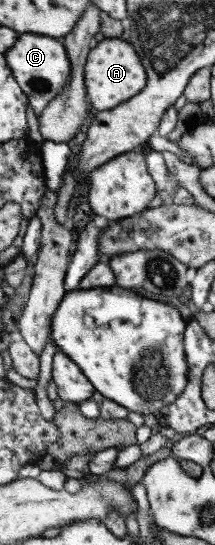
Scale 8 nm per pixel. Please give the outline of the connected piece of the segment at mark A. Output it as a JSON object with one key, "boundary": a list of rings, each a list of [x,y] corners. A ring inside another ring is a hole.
{"boundary":[[[119,38],[93,43],[84,66],[84,86],[90,105],[97,111],[111,110],[136,95],[146,84],[144,68],[132,46]]]}

